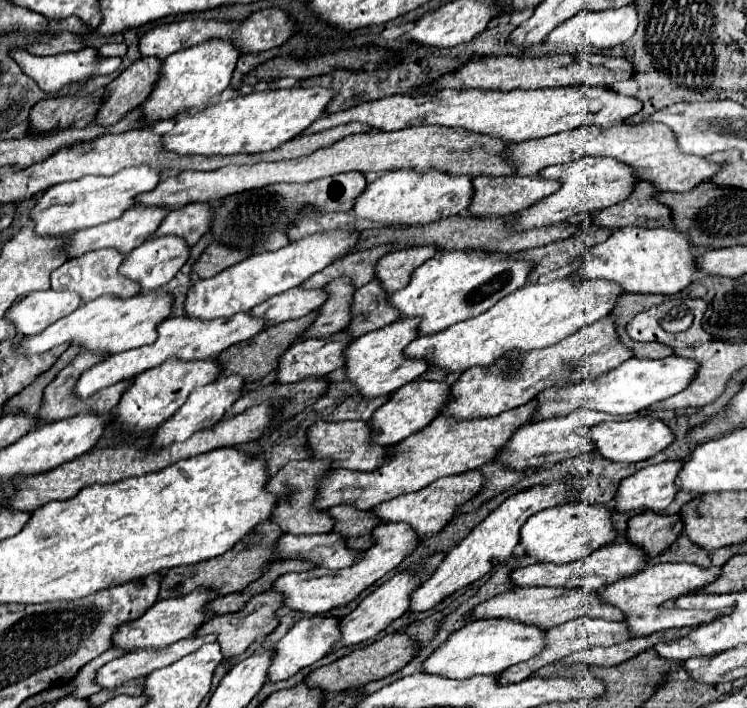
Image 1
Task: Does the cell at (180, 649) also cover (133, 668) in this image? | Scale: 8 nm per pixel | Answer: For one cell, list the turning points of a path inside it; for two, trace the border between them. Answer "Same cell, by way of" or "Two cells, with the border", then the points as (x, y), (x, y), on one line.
Same cell, by way of (135, 664)

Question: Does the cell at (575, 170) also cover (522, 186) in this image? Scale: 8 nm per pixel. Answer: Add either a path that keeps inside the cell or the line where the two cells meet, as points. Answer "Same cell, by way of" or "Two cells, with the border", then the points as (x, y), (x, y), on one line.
Two cells, with the border (516, 214), (527, 210), (531, 205), (542, 201), (545, 197), (550, 197), (560, 189), (560, 181), (546, 180), (544, 177), (538, 176), (538, 174)

